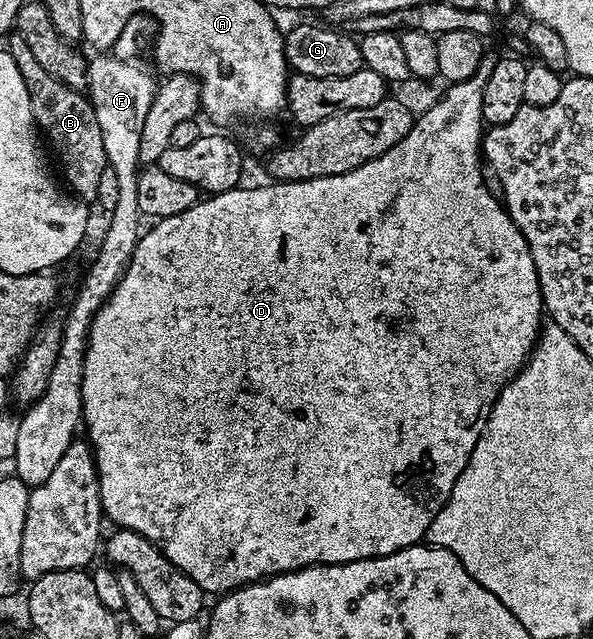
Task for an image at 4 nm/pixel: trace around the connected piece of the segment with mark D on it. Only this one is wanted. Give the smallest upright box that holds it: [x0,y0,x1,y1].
[81,53,545,596]

